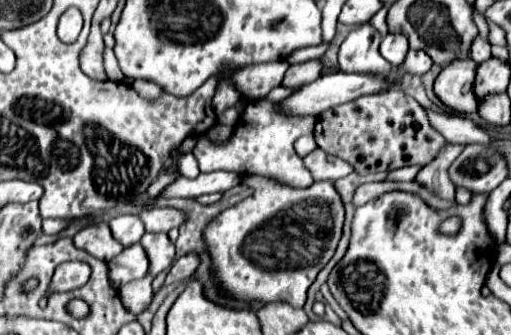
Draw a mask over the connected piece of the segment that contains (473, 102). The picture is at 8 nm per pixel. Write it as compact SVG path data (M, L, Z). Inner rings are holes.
M471 59L445 67L435 79L435 95L439 101L459 115L477 111L477 99L473 95L475 63Z

